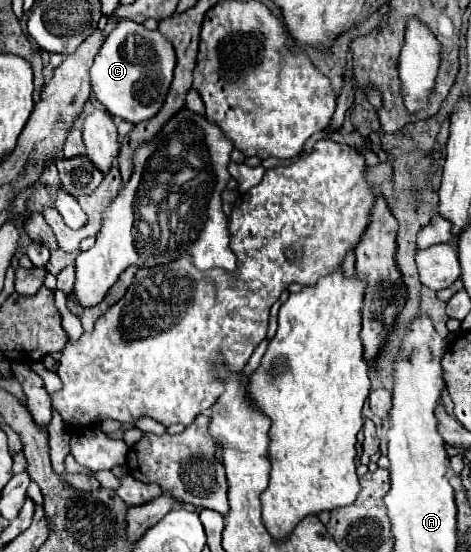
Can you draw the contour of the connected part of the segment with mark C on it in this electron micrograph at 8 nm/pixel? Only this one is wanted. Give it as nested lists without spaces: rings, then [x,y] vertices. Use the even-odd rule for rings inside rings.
[[[126,19],[112,29],[100,53],[96,55],[90,69],[90,85],[98,101],[110,111],[112,117],[120,117],[130,123],[142,123],[160,111],[172,83],[176,62],[174,45],[166,41],[160,31],[148,31],[144,25]],[[154,79],[156,87],[152,87]]]

